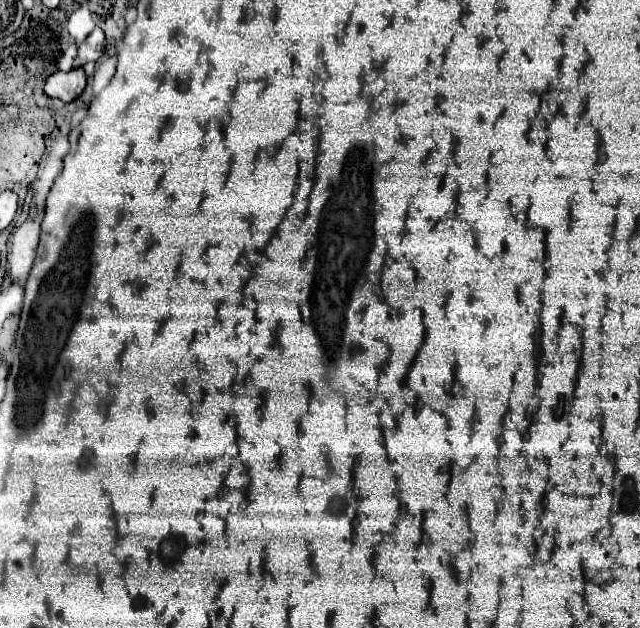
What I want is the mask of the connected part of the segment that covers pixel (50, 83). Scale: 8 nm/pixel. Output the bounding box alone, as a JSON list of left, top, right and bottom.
[45,67,87,103]

